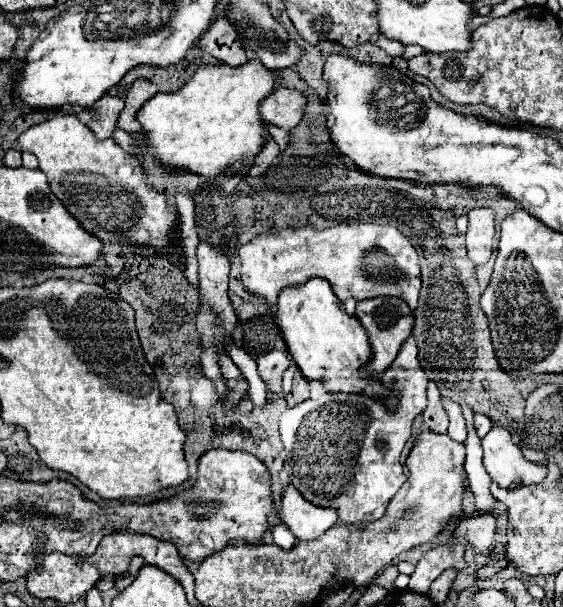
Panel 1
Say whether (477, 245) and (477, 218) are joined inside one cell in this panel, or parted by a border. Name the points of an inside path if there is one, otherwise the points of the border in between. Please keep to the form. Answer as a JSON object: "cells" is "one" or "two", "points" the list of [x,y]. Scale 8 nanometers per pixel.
{"cells":"one","points":[[480,232]]}

